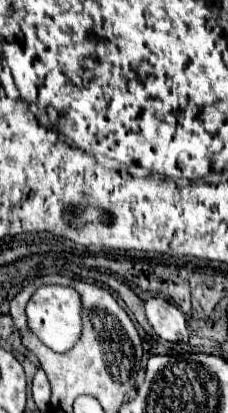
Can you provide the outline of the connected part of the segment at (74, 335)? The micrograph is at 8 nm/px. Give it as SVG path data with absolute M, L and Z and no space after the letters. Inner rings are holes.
M46 284L36 290L26 306L28 314L28 328L36 338L46 344L54 352L68 352L74 348L74 342L82 336L82 298L70 286L60 284Z

